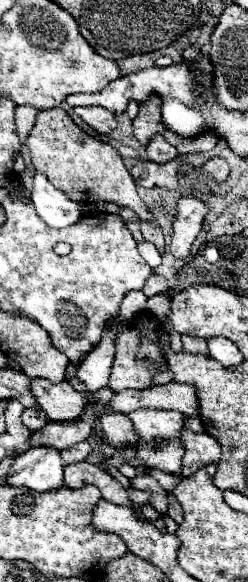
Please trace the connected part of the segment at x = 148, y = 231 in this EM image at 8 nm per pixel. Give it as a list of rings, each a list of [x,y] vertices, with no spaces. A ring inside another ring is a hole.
[[[140,224],[142,226],[142,236],[144,240],[149,241],[157,247],[161,255],[164,255],[164,234],[162,228],[158,224]]]

